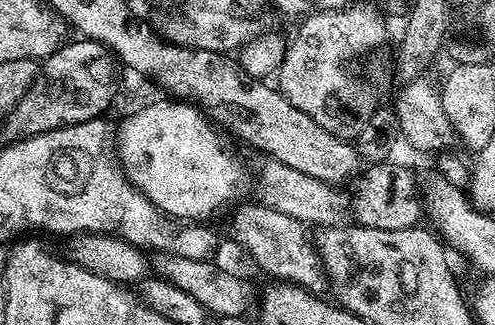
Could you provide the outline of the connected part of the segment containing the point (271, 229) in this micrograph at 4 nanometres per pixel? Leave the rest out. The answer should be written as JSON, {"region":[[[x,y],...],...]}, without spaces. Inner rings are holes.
{"region":[[[242,204],[233,217],[233,237],[257,260],[257,265],[269,276],[281,283],[299,285],[308,293],[324,294],[327,287],[325,262],[318,250],[314,234],[299,219],[283,215],[283,211],[265,204]]]}

